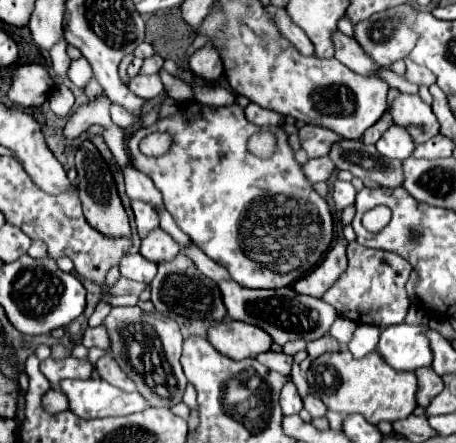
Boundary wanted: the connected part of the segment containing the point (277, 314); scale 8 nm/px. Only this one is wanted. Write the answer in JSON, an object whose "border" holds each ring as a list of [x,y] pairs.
{"border":[[[187,245],[181,249],[181,253],[185,257],[189,257],[195,267],[209,279],[213,279],[219,289],[221,289],[221,295],[223,295],[223,303],[227,307],[227,315],[231,319],[239,319],[239,321],[245,321],[245,323],[251,323],[251,325],[257,325],[261,327],[263,331],[267,331],[275,343],[279,345],[285,345],[289,341],[295,341],[295,339],[303,339],[303,341],[315,341],[323,335],[329,333],[333,321],[337,319],[337,313],[335,309],[331,309],[331,305],[327,305],[325,301],[321,299],[315,299],[315,297],[307,297],[307,295],[301,295],[301,293],[295,293],[293,287],[283,287],[283,289],[247,289],[247,287],[241,287],[237,285],[229,273],[217,265],[211,257],[207,257],[197,245]]]}

